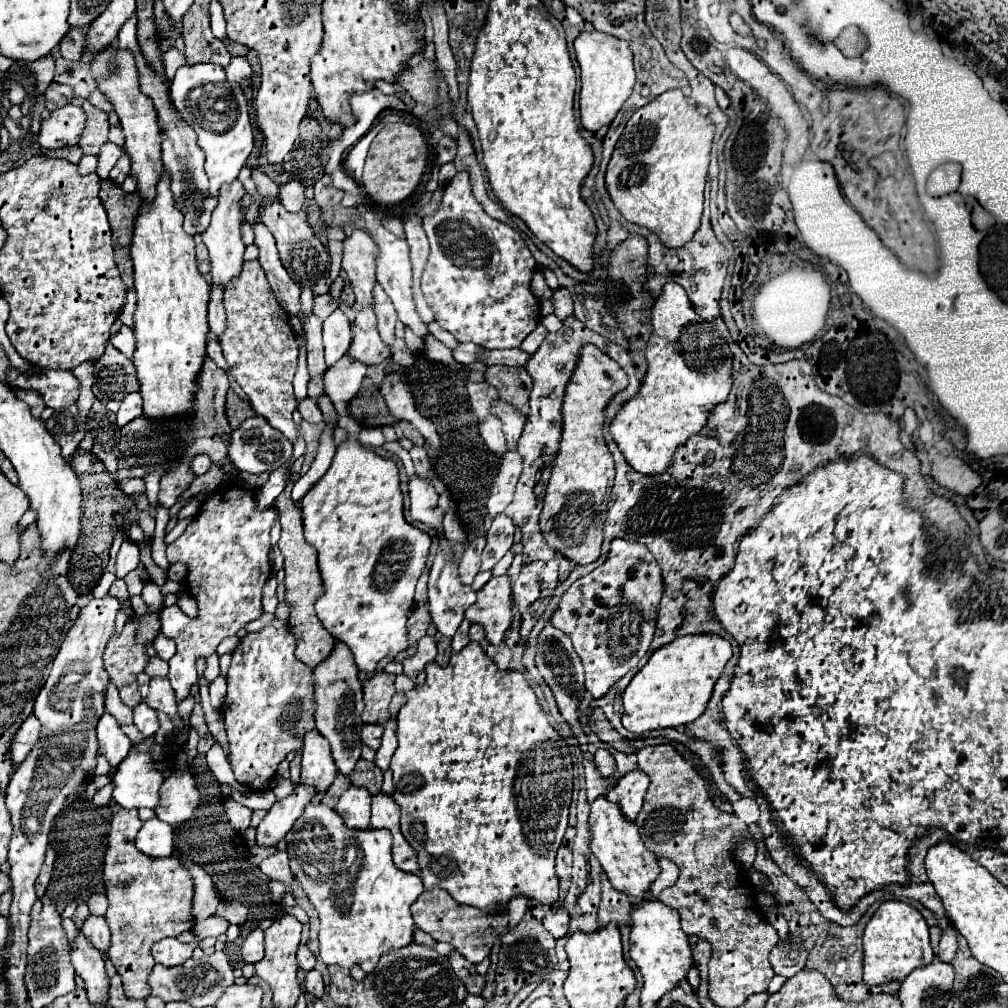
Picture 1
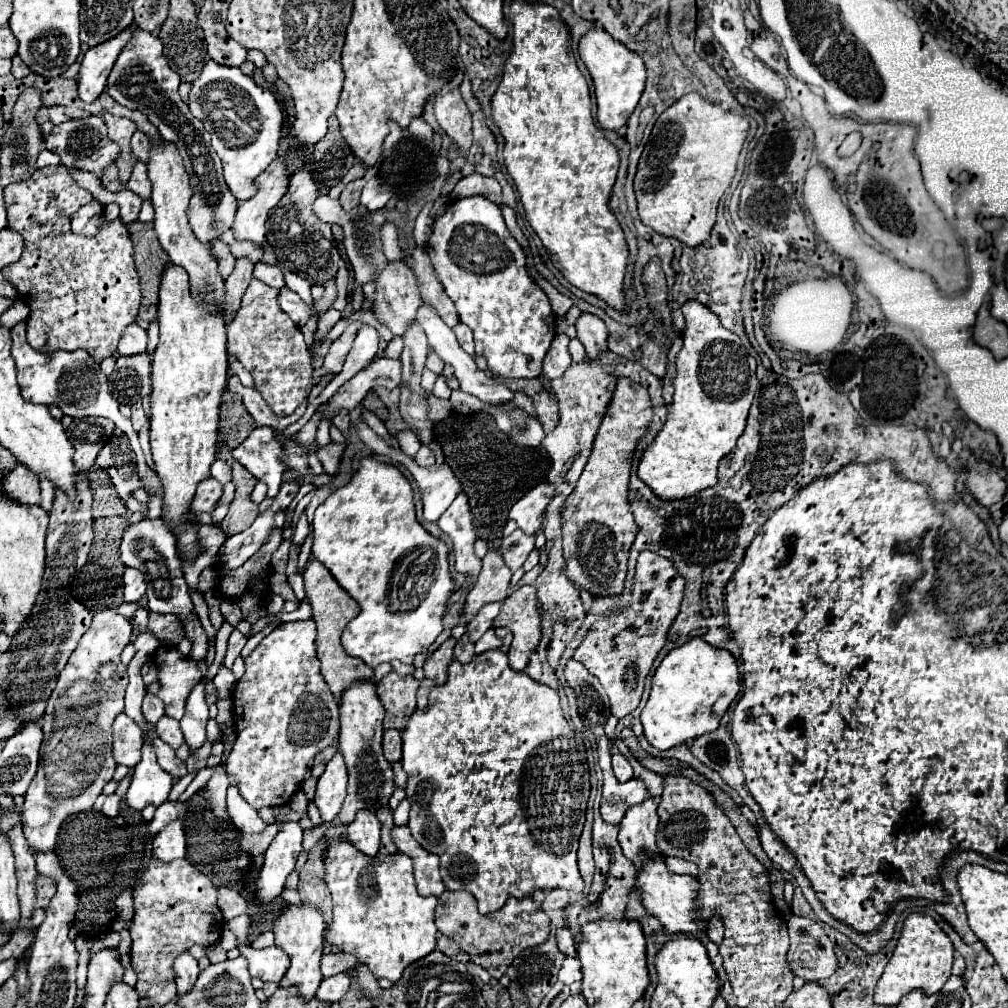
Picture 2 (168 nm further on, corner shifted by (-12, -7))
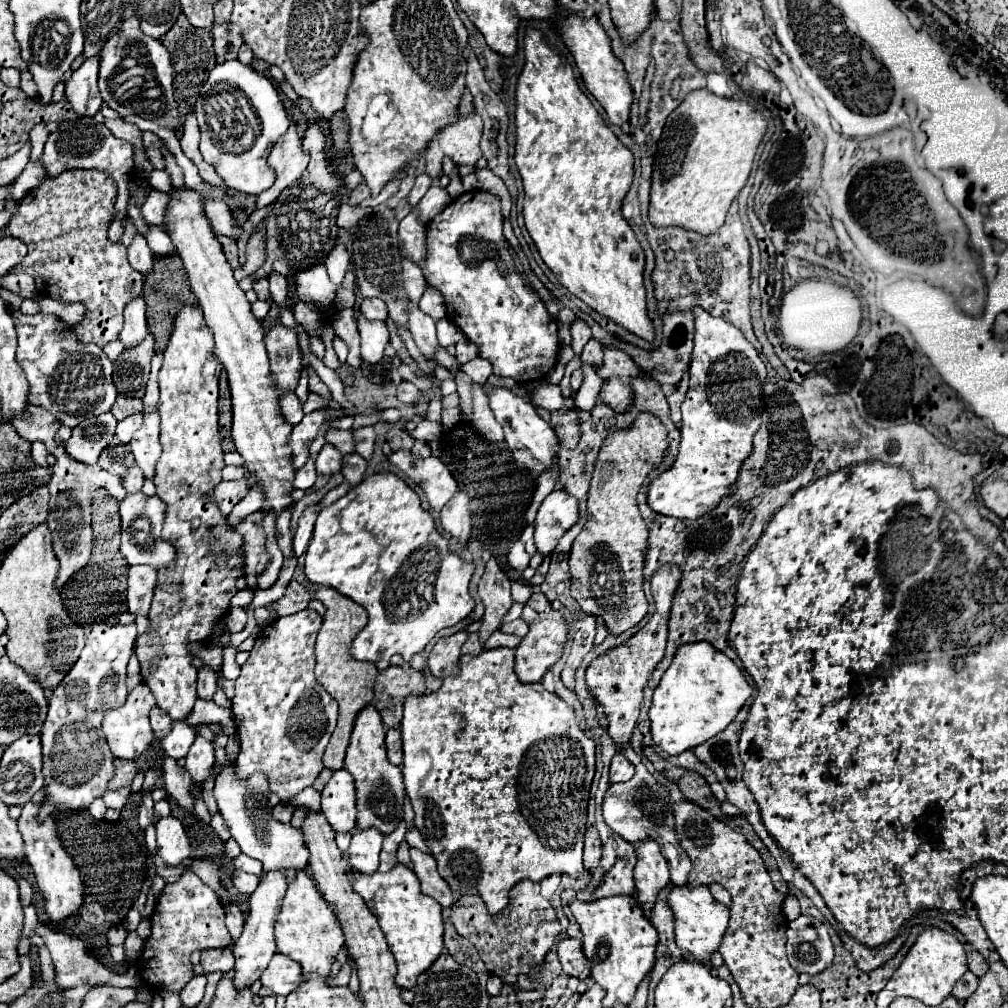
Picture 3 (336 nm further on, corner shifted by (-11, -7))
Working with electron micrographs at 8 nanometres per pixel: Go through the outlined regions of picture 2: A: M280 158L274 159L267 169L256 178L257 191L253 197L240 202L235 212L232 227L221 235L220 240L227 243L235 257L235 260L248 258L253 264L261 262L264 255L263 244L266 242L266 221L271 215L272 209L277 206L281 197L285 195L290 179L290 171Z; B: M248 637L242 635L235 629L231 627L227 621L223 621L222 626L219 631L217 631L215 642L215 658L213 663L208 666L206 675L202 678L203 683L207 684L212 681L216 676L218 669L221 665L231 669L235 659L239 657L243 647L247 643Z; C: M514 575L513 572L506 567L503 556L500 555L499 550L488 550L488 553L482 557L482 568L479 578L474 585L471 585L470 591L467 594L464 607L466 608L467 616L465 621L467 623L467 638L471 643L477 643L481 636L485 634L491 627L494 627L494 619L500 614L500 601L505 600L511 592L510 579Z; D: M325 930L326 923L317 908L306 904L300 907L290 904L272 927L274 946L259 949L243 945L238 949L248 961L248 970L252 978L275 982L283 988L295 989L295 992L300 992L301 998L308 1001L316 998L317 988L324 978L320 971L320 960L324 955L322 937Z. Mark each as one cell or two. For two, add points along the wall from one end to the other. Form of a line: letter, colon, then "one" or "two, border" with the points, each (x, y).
A: two, border (230, 229), (237, 240), (247, 241), (260, 246)
B: two, border (234, 628), (227, 639), (226, 653), (222, 664)
C: two, border (499, 602), (486, 602), (471, 615), (470, 619), (465, 620)
D: two, border (274, 946), (276, 945), (289, 959), (288, 969), (282, 975), (279, 983)

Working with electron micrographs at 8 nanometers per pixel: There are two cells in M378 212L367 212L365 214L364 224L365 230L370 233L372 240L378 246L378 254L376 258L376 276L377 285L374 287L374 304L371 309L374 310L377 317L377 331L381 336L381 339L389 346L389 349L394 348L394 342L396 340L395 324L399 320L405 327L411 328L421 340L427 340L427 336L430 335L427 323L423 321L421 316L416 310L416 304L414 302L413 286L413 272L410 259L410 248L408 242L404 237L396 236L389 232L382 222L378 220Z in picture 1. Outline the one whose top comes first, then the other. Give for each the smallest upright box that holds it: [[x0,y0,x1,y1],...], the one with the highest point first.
[[364,212,430,340],[371,283,398,349]]

